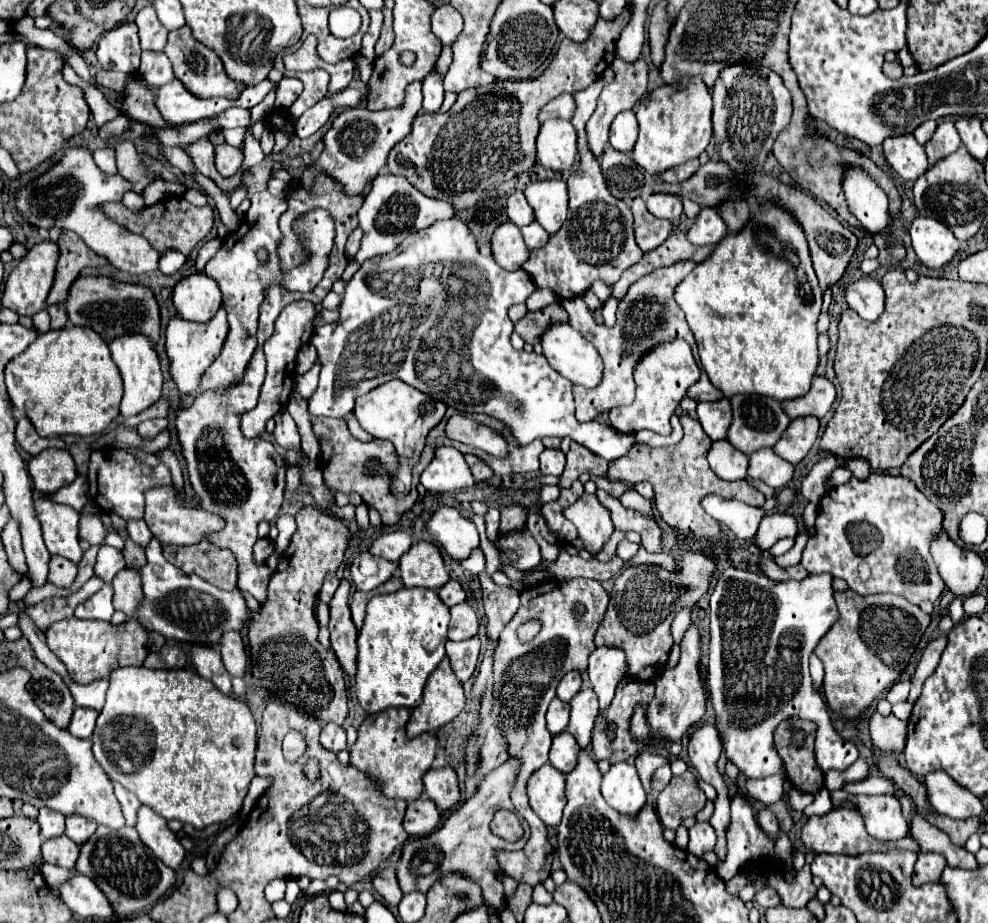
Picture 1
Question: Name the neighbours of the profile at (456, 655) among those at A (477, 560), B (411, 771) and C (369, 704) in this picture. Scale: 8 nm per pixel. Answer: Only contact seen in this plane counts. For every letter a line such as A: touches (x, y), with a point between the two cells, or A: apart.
A: apart
B: apart
C: touches (445, 647)

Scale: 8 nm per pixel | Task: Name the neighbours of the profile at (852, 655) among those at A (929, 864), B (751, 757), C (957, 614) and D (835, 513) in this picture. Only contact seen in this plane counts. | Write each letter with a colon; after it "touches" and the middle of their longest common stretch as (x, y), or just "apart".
A: apart
B: touches (832, 625)
C: apart
D: touches (884, 593)

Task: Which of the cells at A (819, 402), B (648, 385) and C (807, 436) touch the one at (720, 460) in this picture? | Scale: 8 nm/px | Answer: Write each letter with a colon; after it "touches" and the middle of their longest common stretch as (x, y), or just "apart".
A: apart
B: apart
C: apart

